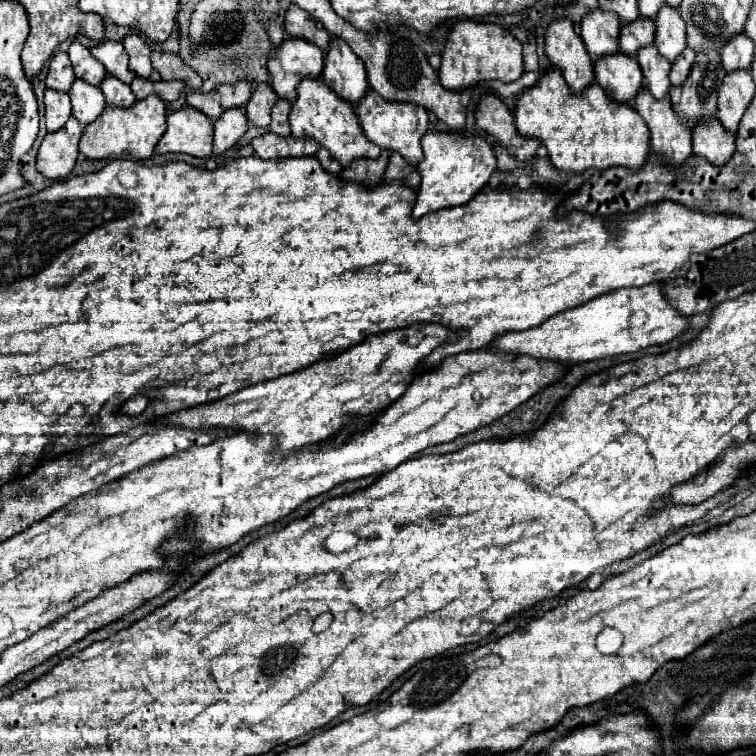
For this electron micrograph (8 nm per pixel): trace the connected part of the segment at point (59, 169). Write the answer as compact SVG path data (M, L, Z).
M70 117L70 121L56 133L48 133L42 139L36 169L46 179L64 179L76 165L78 141L82 135L82 125Z

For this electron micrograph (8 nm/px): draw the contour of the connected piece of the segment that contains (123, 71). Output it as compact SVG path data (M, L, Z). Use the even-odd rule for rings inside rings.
M104 41L96 47L90 49L90 53L106 67L106 71L114 77L118 77L124 83L132 83L132 79L136 77L134 71L130 71L128 67L128 59L126 59L126 51L122 47L122 43L114 43L114 41Z

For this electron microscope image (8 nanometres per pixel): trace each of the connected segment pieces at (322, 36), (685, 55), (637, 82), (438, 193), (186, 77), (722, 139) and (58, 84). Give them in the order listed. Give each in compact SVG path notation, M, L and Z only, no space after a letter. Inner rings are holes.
M290 5L284 27L290 37L302 37L308 43L314 43L316 47L320 47L322 53L326 53L330 47L330 33L322 27L322 23L310 19L306 11L302 11L296 5Z
M686 47L686 49L682 51L682 55L674 61L672 71L670 71L670 81L672 81L674 85L682 85L682 83L688 79L690 67L694 65L694 59L696 59L696 53L694 53L690 47Z
M608 55L594 63L598 85L606 91L606 97L614 103L632 103L642 91L644 75L638 61L630 55Z
M428 131L422 137L422 149L424 159L418 165L420 173L420 187L416 191L416 203L412 209L412 217L422 217L426 213L456 207L458 203L468 203L476 197L478 191L482 191L490 179L490 175L496 171L496 157L492 153L492 147L482 137L462 137L462 135L450 135Z
M154 51L152 53L152 67L160 73L160 77L164 81L180 79L192 89L200 89L200 85L202 85L202 79L196 75L196 71L192 67L188 67L186 63L182 63L182 59L174 53Z
M710 119L694 127L692 131L692 151L698 157L708 159L712 165L722 167L728 163L736 151L736 139L724 127L718 119Z
M56 53L50 61L48 67L48 77L46 77L46 87L54 91L70 91L74 83L74 69L70 65L70 59L66 53Z

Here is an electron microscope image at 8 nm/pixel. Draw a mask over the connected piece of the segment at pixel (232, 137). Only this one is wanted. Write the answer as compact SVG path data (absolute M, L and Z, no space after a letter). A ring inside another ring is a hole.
M226 109L218 121L214 121L214 155L228 151L248 129L244 109Z

